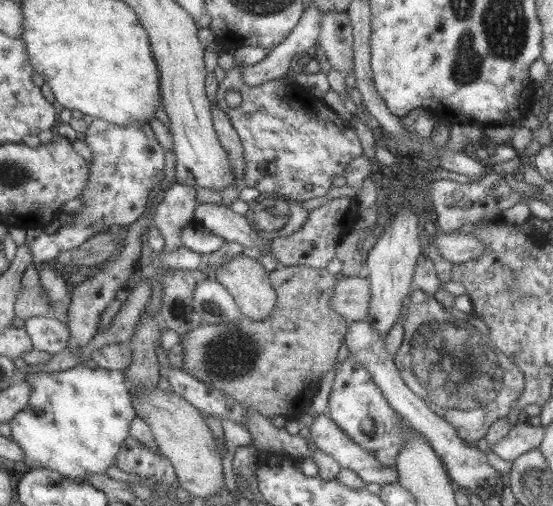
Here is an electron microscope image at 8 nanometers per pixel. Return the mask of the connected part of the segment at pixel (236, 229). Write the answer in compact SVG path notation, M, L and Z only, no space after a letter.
M212 203L197 204L193 219L225 242L239 243L243 248L260 248L259 262L268 272L278 268L277 259L270 255L269 242L261 240L251 229L244 215L233 212L229 206Z

